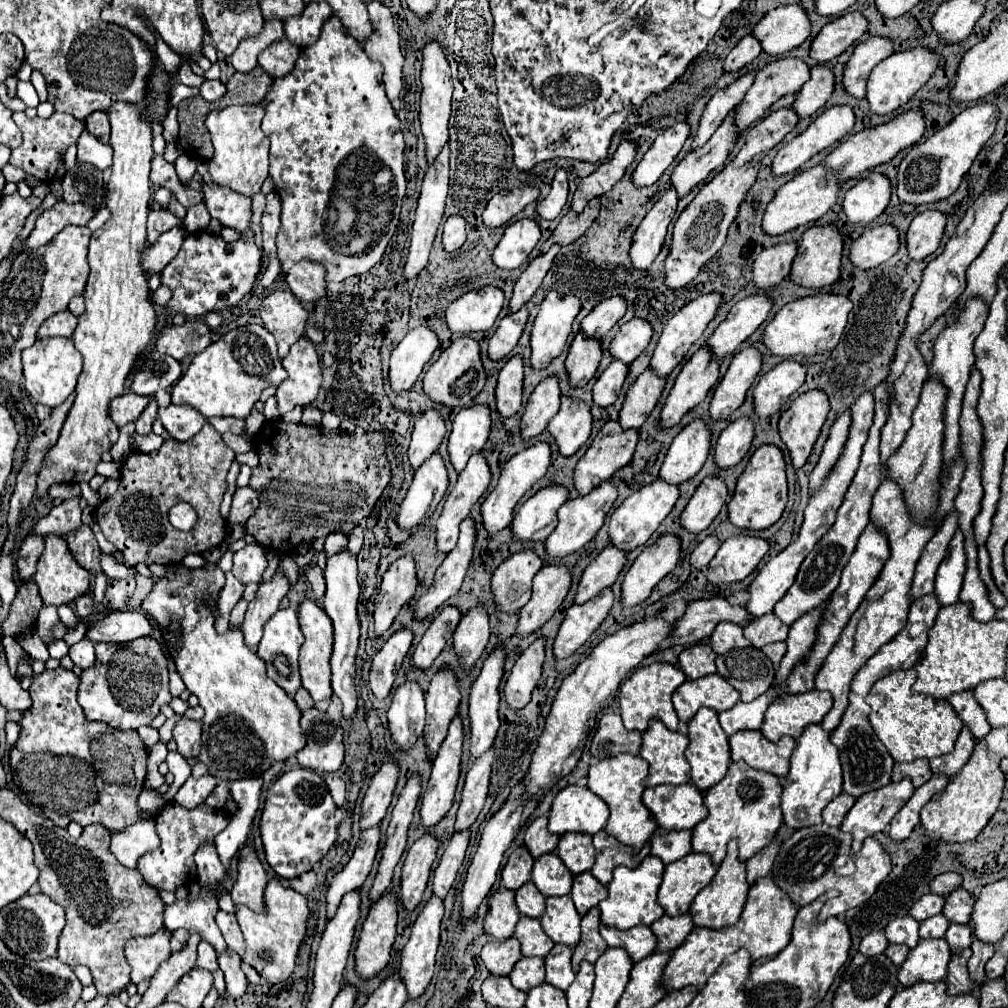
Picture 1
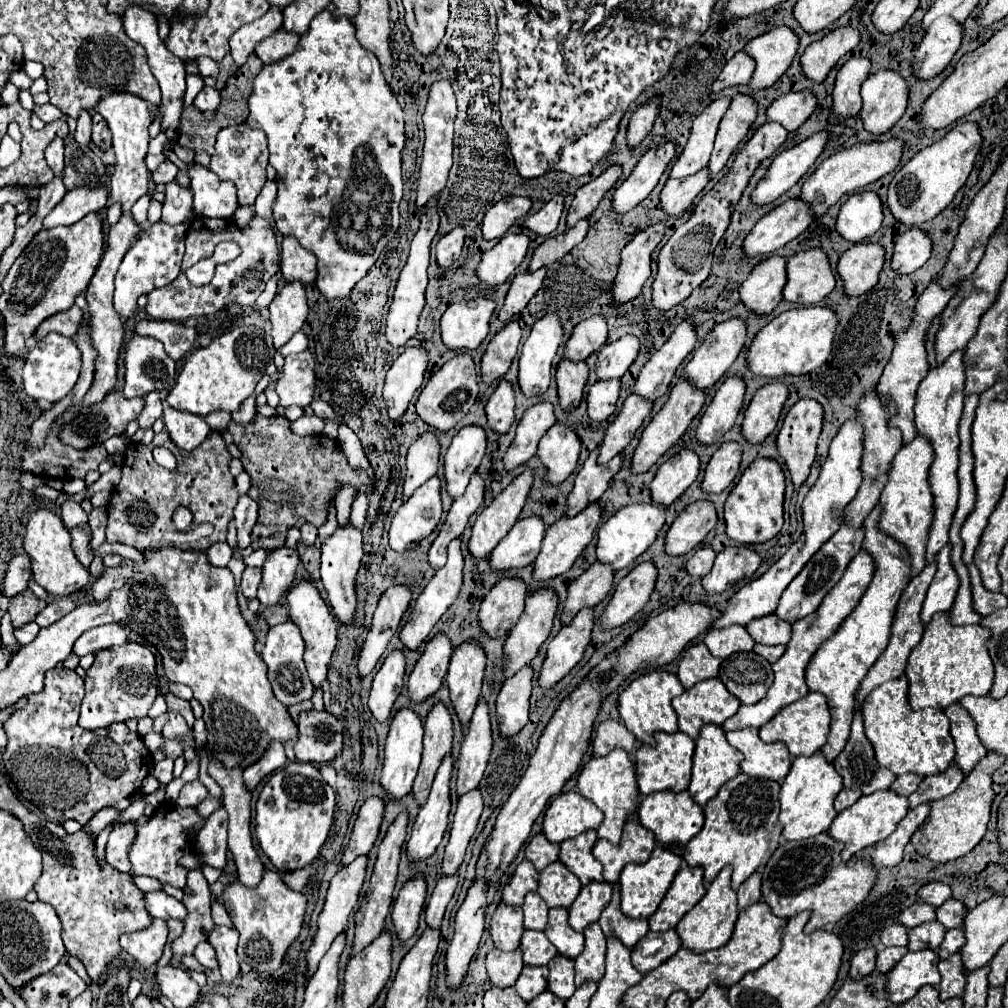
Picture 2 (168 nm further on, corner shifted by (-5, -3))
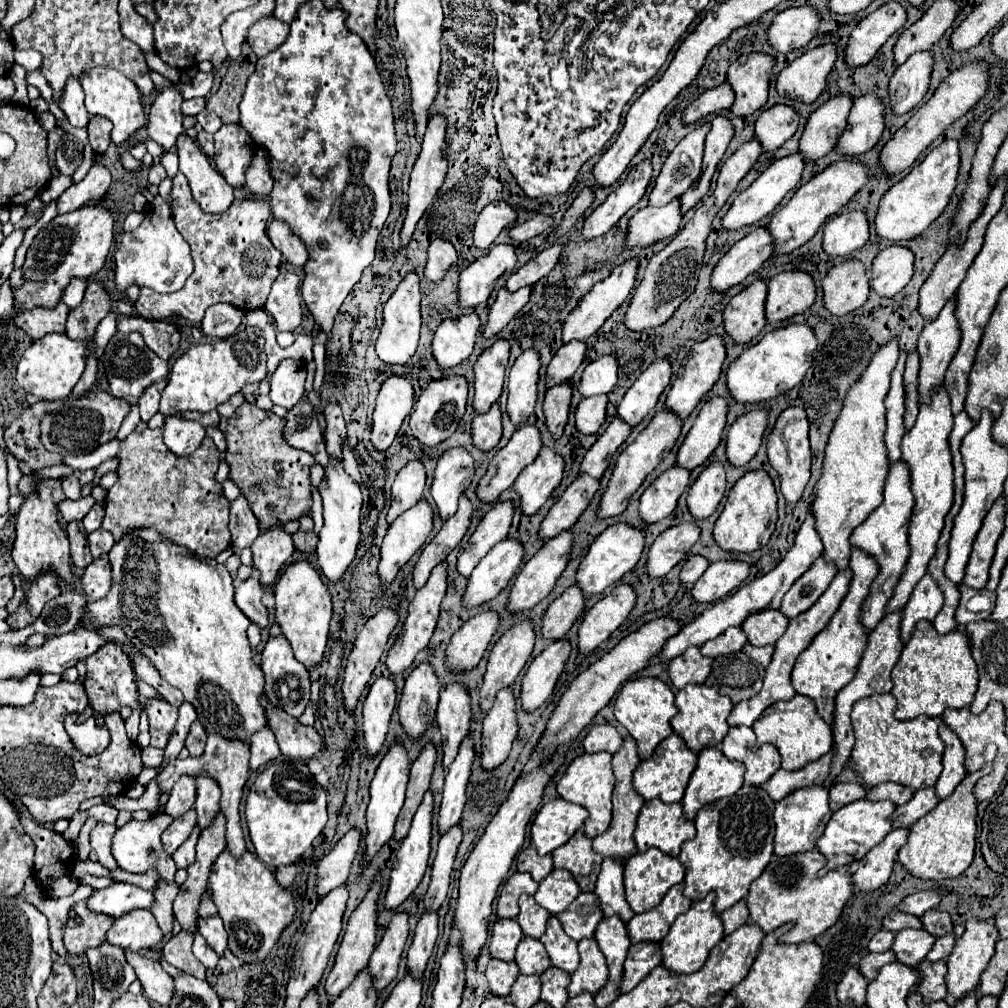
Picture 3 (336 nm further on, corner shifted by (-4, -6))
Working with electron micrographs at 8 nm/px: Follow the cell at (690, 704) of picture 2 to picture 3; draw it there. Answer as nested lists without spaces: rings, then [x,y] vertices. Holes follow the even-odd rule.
[[[705,684],[701,686],[685,686],[675,694],[675,704],[677,704],[677,714],[671,720],[671,728],[675,734],[679,734],[685,740],[685,746],[693,752],[699,752],[709,746],[721,744],[725,738],[729,726],[727,726],[727,716],[733,710],[733,702],[727,700],[717,688],[709,688]]]

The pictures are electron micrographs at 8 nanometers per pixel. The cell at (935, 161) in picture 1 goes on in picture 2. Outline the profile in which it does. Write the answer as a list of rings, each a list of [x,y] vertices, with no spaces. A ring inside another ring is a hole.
[[[966,121],[958,123],[946,137],[934,145],[918,151],[892,179],[888,189],[888,207],[896,219],[906,225],[920,225],[928,219],[934,219],[942,209],[946,209],[958,189],[966,183],[976,155],[980,153],[982,133],[978,123]]]

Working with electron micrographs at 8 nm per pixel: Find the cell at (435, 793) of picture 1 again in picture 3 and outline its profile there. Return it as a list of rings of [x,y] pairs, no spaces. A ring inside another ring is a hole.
[[[427,792],[425,800],[421,802],[411,830],[407,834],[407,838],[401,842],[395,862],[391,864],[391,876],[389,876],[389,886],[385,892],[385,910],[397,910],[401,906],[401,902],[405,902],[409,898],[409,894],[417,888],[417,884],[421,882],[425,868],[427,868],[427,858],[429,858],[429,840],[431,840],[431,812],[433,812],[433,794]]]

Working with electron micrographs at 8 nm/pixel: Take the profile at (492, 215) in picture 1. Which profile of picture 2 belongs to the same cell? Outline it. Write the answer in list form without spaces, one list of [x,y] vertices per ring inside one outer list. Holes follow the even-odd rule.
[[[510,197],[492,205],[482,221],[484,239],[504,237],[506,231],[516,223],[516,219],[524,217],[530,211],[530,207],[532,207],[530,197]]]

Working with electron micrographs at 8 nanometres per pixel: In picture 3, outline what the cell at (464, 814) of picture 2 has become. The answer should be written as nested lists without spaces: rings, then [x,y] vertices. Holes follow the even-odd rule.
[[[453,826],[451,832],[447,832],[439,840],[437,856],[431,868],[431,884],[427,888],[427,894],[423,898],[425,912],[437,912],[439,906],[443,904],[447,890],[449,890],[449,880],[451,880],[451,868],[455,862],[455,854],[461,842],[461,828]]]

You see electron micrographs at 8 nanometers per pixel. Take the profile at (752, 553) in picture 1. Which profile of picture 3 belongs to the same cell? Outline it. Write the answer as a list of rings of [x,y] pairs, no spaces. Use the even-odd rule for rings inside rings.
[[[739,560],[713,562],[691,588],[691,596],[699,604],[713,604],[725,598],[737,586],[741,586],[747,576],[749,576],[747,562]]]

